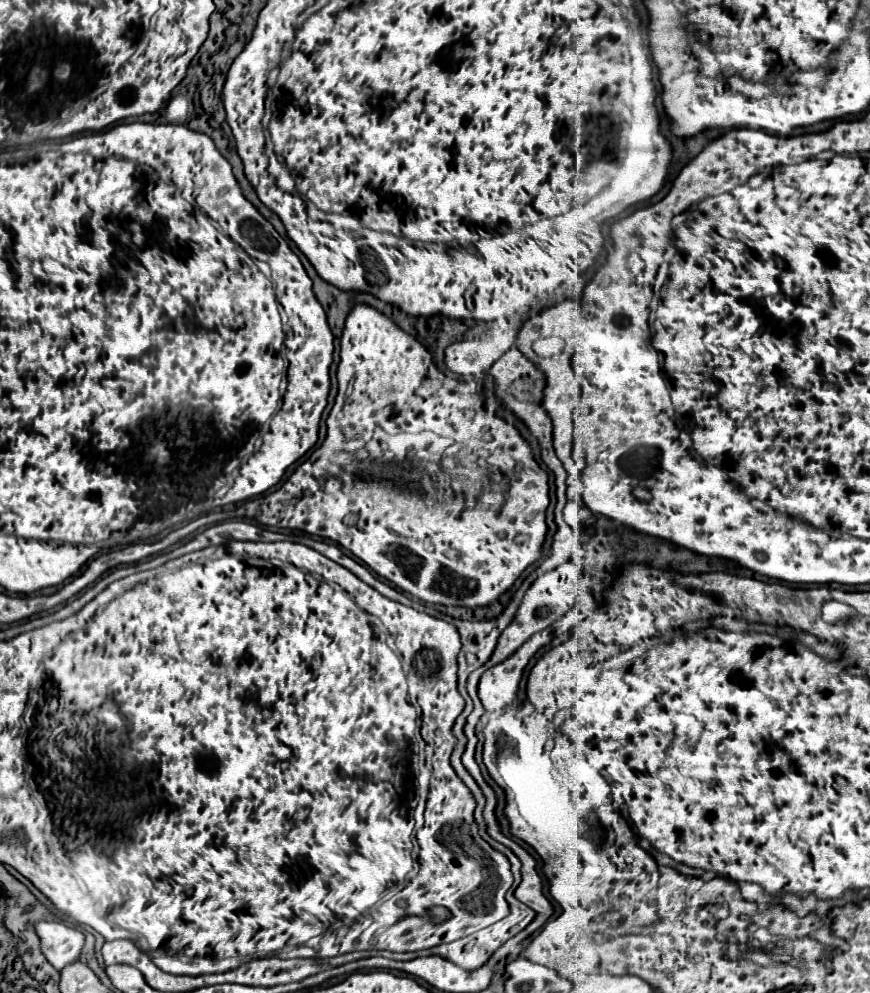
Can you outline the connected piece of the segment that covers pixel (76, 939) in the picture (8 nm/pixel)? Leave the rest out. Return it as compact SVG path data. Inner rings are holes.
M38 921L36 933L42 941L42 953L58 971L62 971L68 963L80 961L84 947L82 931L60 921Z

